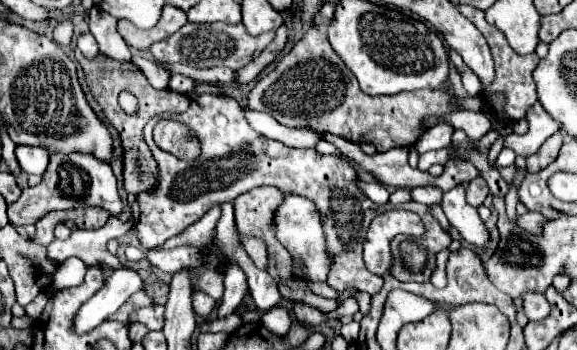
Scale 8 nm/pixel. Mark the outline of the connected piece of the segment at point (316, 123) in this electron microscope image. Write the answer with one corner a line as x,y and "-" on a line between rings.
311,25
303,39
293,45
277,67
259,79
249,91
247,107
253,111
265,111
289,127
307,125
319,133
333,133
353,143
369,141
379,151
413,145
423,133
421,121
425,117
453,111
453,107
449,107
451,95
439,89
409,91
389,97
369,97
361,93
357,79
337,57
325,33
327,27
324,25

